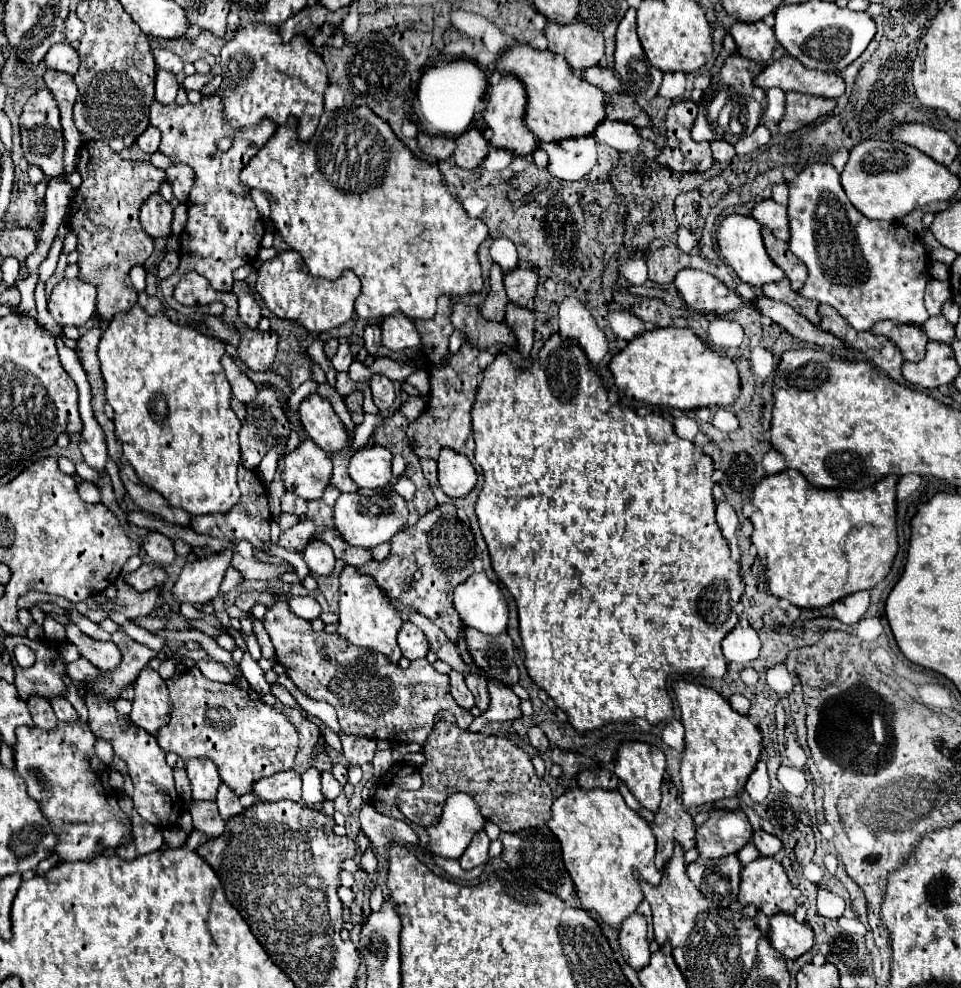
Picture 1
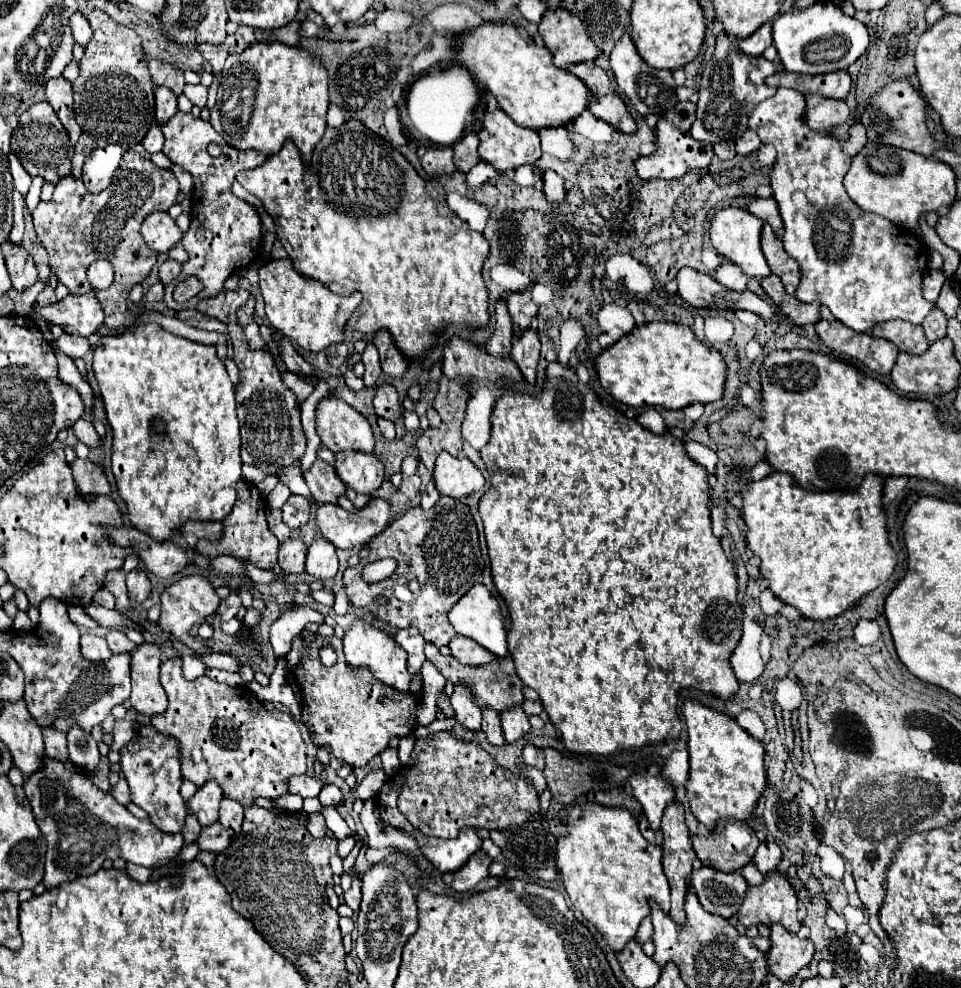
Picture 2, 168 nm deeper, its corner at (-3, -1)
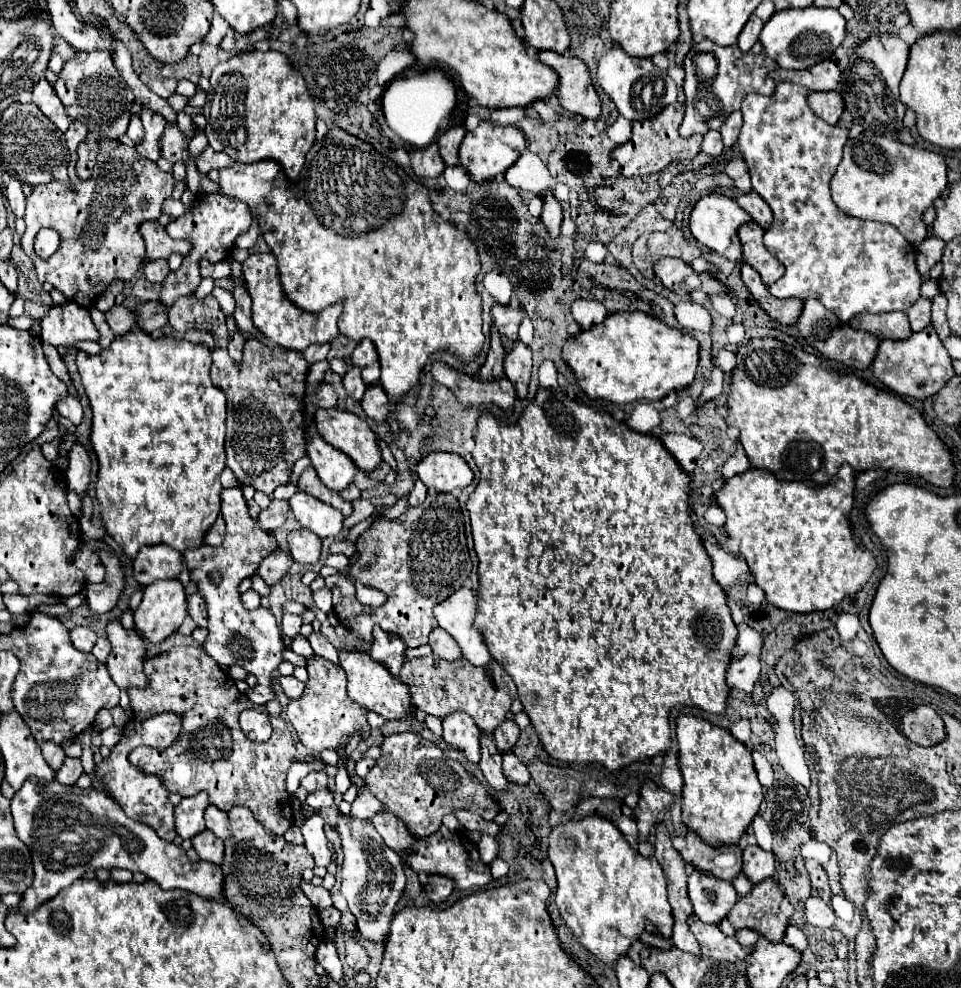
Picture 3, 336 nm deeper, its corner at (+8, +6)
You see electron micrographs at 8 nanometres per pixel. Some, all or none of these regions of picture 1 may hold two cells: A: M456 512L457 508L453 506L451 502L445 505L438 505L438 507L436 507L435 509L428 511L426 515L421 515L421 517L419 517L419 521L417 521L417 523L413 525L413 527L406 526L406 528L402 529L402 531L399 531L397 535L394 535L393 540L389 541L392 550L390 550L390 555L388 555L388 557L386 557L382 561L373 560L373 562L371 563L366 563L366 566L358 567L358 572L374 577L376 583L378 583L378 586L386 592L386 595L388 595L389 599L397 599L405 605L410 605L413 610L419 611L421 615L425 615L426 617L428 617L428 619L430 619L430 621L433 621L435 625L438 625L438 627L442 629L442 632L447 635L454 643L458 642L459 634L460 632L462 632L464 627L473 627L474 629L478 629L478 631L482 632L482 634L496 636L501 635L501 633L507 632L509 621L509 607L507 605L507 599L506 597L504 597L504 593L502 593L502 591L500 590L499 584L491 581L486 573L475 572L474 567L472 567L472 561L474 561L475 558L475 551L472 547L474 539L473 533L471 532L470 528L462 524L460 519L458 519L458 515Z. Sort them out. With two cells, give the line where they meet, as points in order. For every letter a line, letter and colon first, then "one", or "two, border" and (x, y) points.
A: two, border (474, 573), (460, 582), (452, 594), (454, 610), (464, 626)

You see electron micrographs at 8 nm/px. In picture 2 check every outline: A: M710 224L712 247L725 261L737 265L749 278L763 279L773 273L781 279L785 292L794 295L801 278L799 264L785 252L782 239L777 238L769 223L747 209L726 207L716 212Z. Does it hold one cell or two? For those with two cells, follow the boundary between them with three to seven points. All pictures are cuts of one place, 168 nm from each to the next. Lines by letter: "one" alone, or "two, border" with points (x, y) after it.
A: two, border (764, 223), (760, 229), (760, 250), (768, 268), (772, 272)

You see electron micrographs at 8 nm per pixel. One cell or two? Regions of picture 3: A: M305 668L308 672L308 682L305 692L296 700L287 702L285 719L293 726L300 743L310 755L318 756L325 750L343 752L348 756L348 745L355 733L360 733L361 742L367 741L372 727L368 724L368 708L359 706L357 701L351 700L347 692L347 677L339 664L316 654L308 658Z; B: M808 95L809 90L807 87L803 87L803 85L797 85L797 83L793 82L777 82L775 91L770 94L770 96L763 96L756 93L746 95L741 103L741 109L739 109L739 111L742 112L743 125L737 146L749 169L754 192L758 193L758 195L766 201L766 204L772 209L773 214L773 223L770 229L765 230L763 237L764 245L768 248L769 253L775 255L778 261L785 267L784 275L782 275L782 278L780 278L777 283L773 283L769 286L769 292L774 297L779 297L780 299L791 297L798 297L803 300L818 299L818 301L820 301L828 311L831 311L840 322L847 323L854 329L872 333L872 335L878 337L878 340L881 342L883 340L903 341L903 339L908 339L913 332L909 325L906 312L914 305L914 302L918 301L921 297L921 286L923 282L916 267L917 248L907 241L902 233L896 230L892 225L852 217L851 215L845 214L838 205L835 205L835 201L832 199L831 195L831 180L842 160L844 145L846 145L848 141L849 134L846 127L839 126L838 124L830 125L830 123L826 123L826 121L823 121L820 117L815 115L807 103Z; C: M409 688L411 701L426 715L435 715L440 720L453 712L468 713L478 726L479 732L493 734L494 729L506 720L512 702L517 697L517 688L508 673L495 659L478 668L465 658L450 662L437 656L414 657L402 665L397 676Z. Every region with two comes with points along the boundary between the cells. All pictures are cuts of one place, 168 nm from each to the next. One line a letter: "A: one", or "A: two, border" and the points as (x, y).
A: one
B: two, border (905, 313), (899, 310), (874, 313), (861, 312), (856, 314), (849, 323)
C: one

